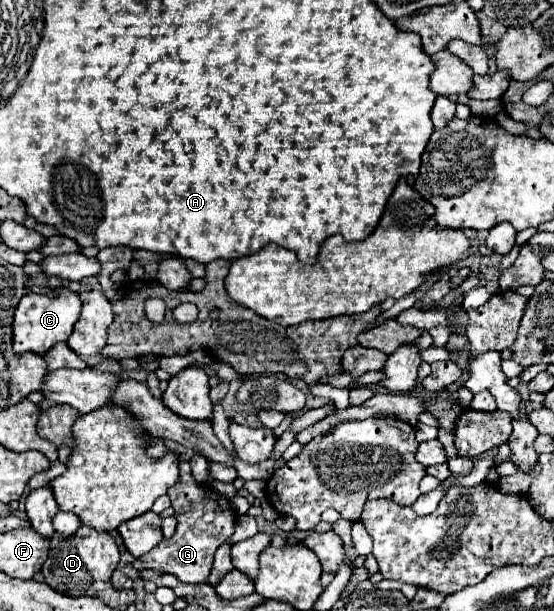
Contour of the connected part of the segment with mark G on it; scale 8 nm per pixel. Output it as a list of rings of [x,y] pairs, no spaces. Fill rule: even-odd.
[[[181,462],[179,470],[181,470],[181,476],[177,486],[171,486],[167,492],[167,496],[171,498],[171,506],[175,508],[177,530],[173,538],[163,538],[161,544],[157,544],[153,550],[137,558],[135,568],[137,570],[151,568],[151,570],[173,574],[187,584],[201,584],[201,582],[207,582],[215,550],[225,540],[229,540],[231,534],[235,532],[237,514],[233,512],[231,502],[225,496],[221,496],[215,488],[201,486],[191,478],[189,462]]]

